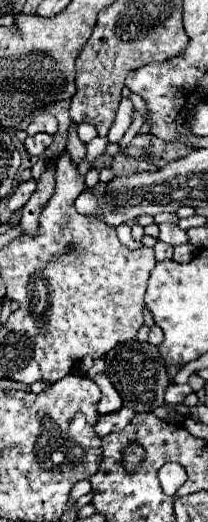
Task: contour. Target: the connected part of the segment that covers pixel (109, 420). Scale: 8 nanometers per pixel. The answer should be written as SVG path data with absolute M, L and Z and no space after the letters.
M121 407L119 411L115 413L107 413L107 415L101 415L101 419L97 421L95 425L95 431L105 437L107 433L111 431L119 431L119 429L125 429L125 425L131 423L131 419L135 417L135 409L129 409L129 407Z

